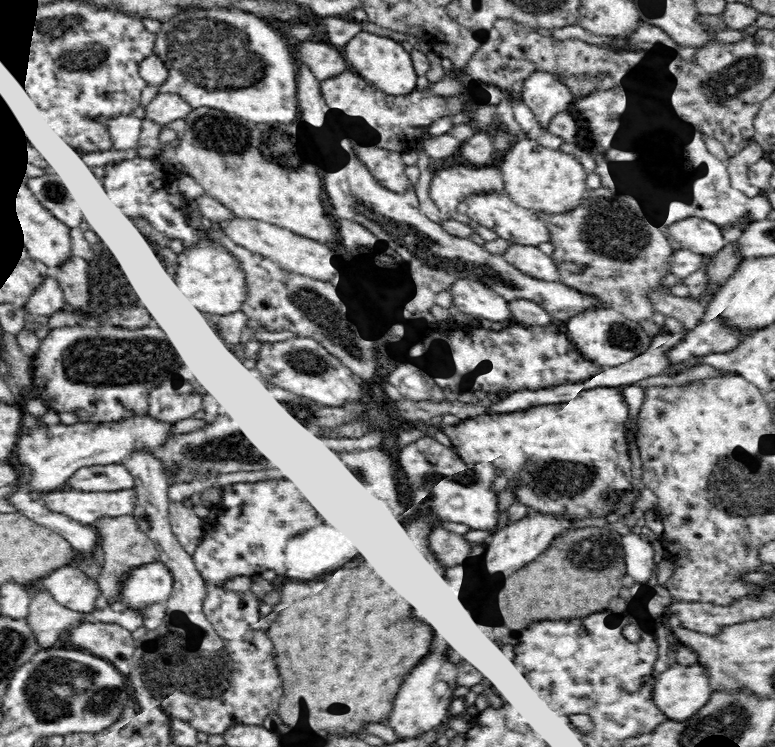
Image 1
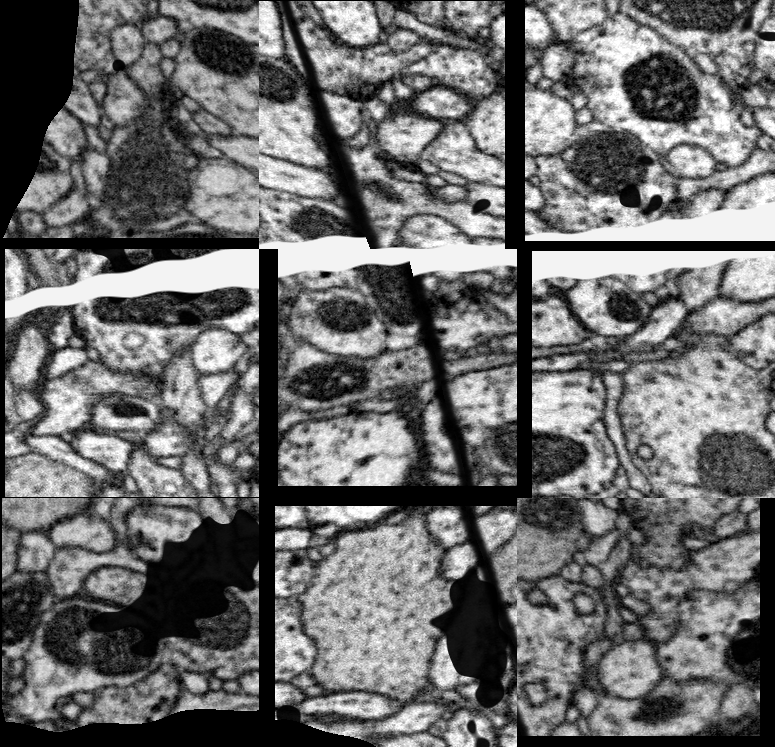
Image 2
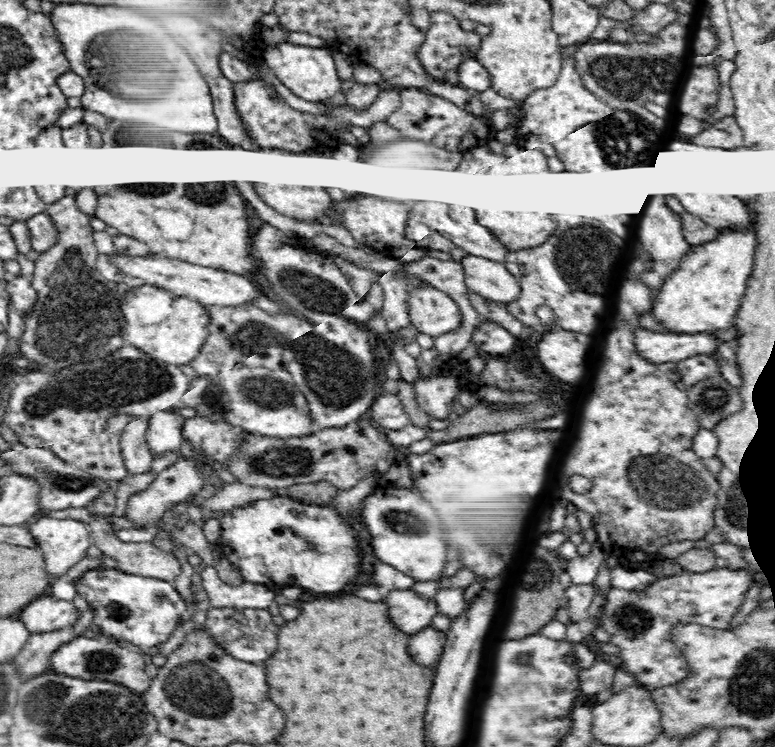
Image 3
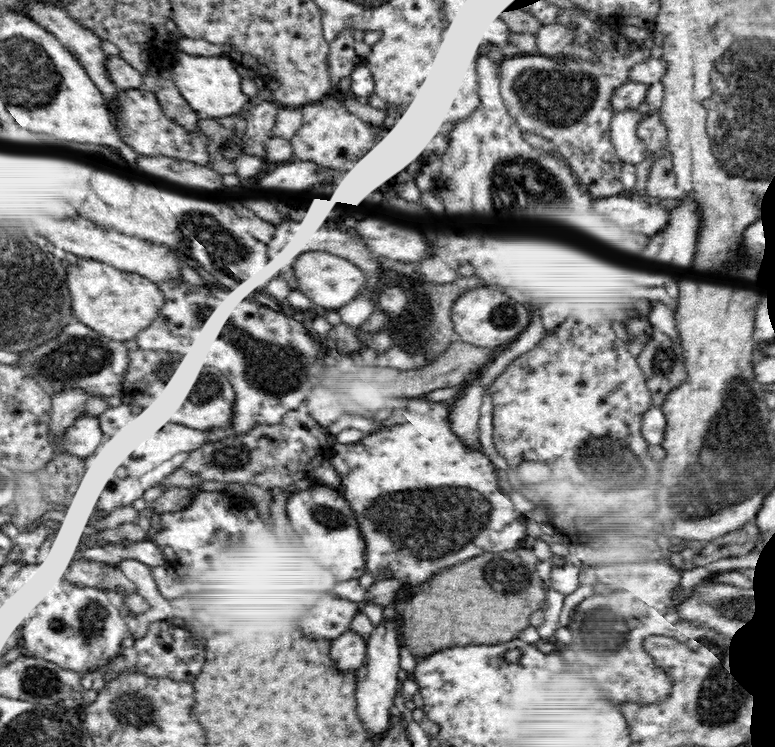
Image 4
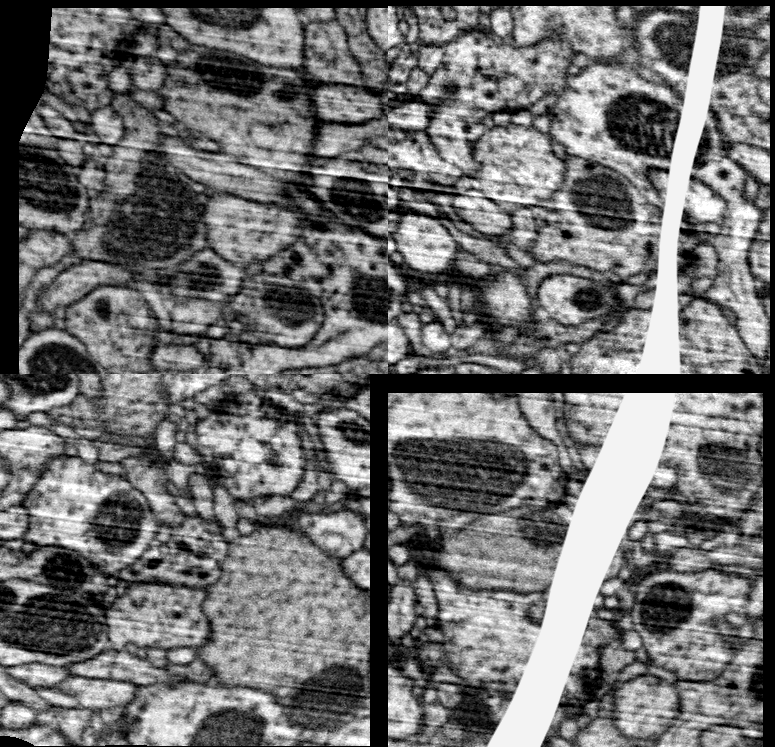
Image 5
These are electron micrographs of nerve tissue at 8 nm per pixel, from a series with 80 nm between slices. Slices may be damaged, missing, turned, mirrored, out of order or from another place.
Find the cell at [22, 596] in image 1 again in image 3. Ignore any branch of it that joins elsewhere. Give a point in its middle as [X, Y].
[8, 635]

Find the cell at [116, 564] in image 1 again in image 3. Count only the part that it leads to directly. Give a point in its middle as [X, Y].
[144, 559]

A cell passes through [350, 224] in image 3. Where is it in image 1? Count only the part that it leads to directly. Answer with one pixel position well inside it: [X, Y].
[450, 185]

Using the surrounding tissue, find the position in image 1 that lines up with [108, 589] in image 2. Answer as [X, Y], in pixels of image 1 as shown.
[81, 644]

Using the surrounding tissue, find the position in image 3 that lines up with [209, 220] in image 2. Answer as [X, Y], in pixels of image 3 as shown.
[135, 348]

